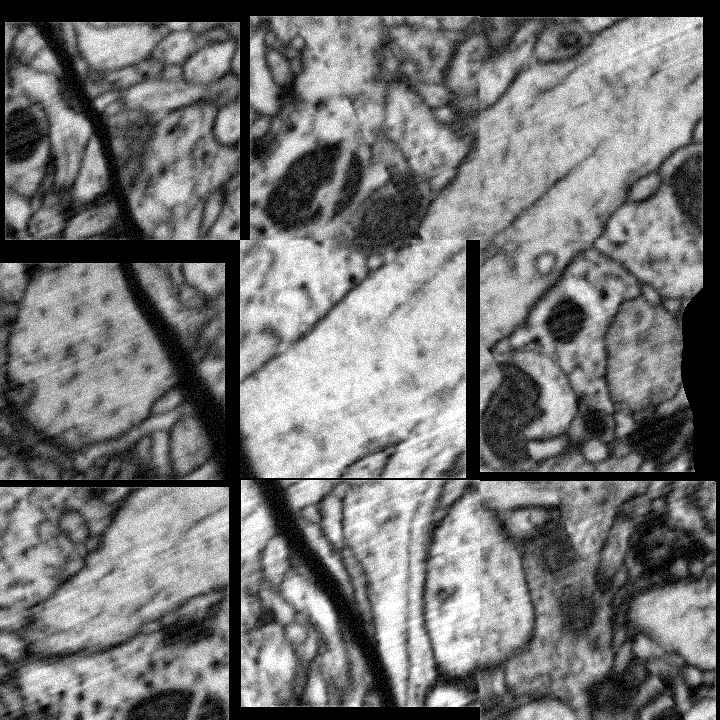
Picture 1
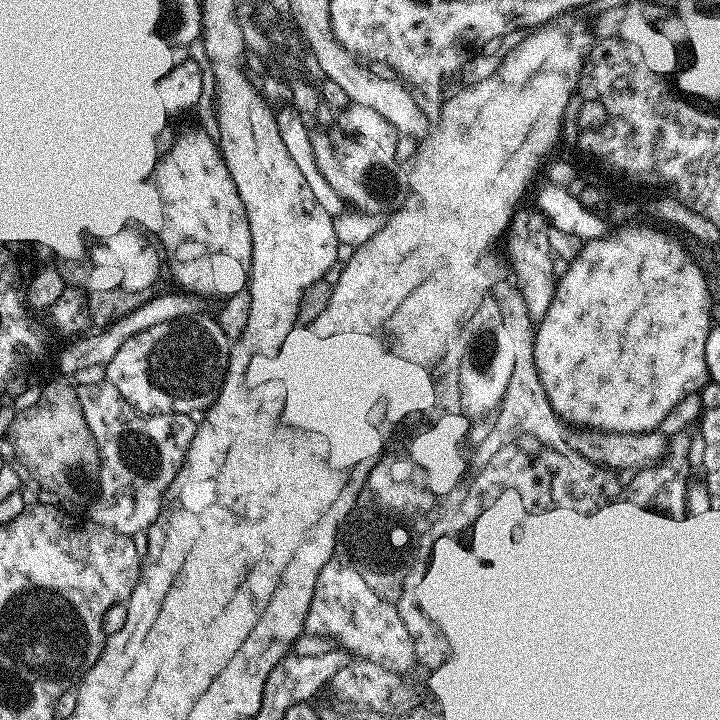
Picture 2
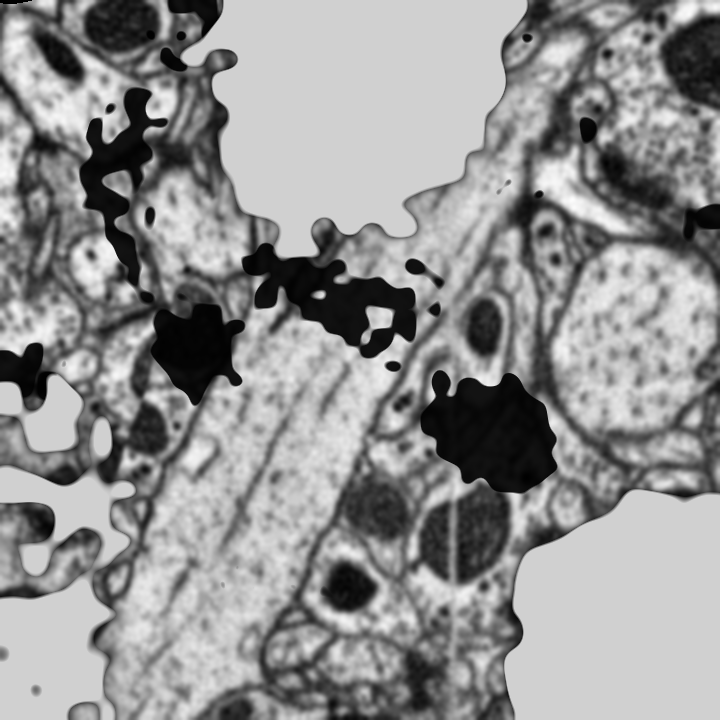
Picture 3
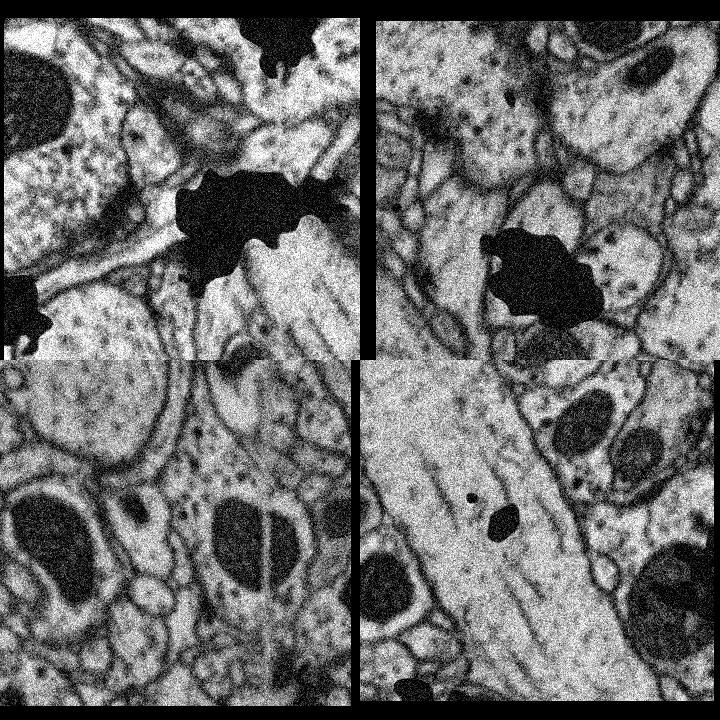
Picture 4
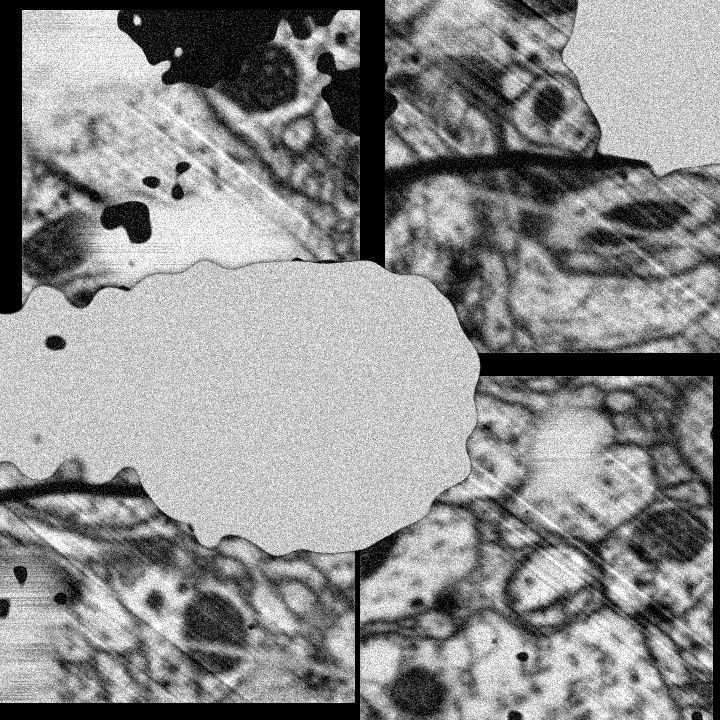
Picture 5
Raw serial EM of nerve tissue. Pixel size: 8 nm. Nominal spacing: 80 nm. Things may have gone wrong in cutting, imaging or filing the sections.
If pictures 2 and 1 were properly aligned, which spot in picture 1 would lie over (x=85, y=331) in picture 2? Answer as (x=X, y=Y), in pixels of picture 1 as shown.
(x=587, y=455)

